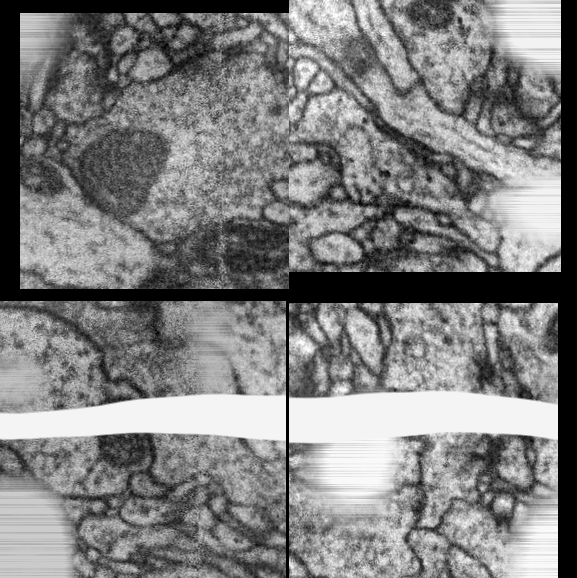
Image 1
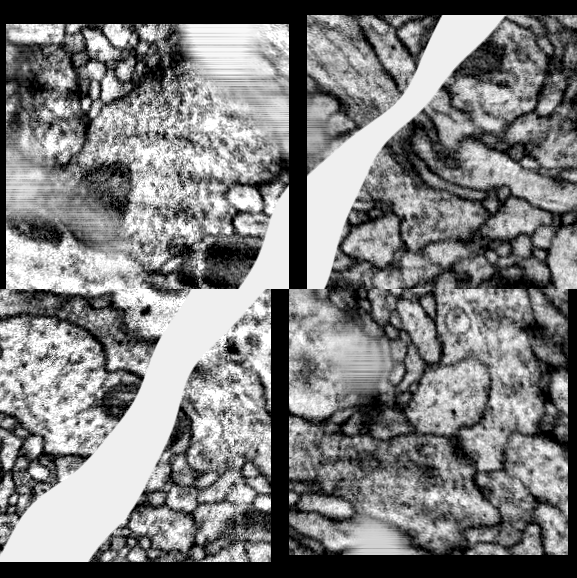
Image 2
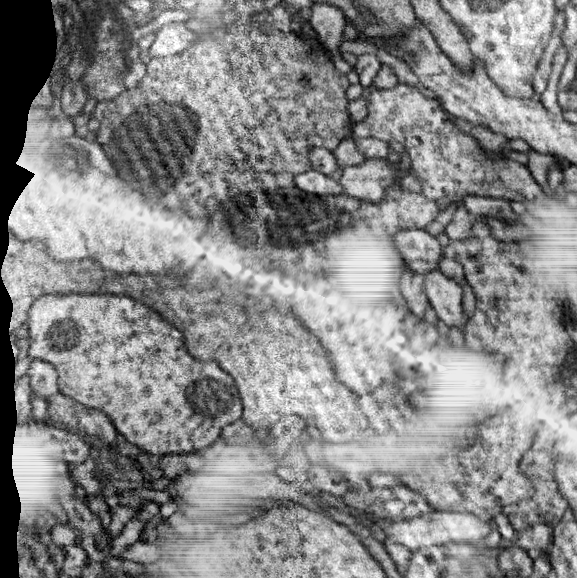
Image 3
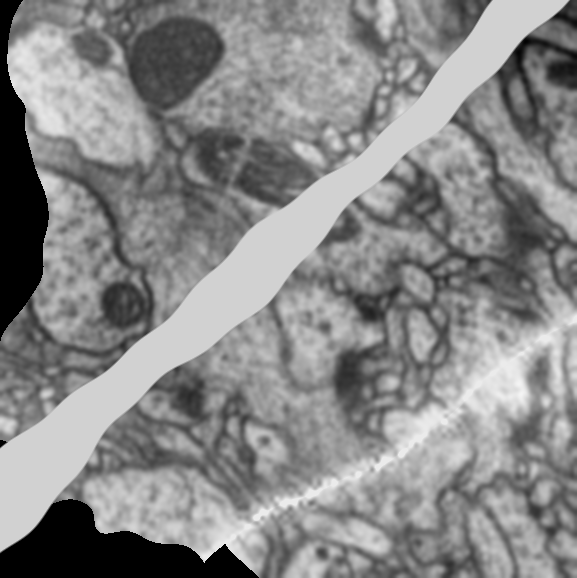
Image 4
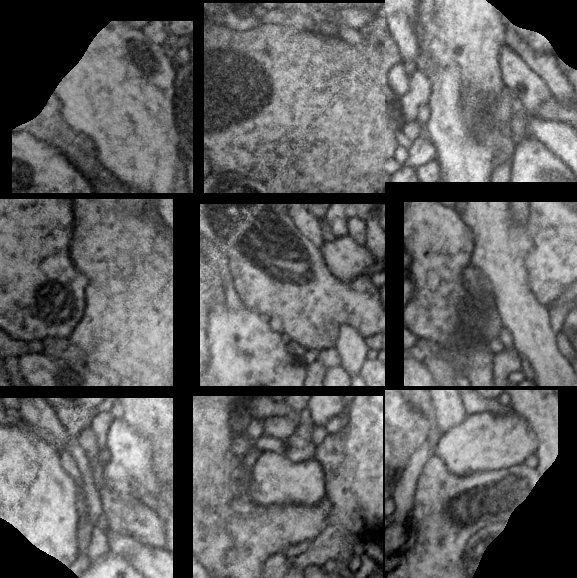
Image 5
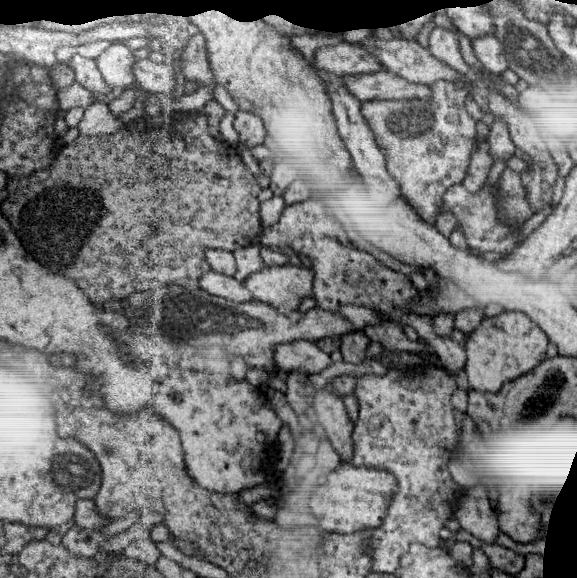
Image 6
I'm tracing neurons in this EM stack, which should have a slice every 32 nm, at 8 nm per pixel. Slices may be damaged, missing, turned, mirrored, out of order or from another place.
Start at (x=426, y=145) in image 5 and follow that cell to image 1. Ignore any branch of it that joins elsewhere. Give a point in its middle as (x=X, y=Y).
(x=306, y=68)

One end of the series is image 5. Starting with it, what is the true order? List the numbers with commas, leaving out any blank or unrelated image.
5, 4, 3, 1, 6, 2

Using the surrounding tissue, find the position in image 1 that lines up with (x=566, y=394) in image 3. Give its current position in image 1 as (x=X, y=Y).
(x=475, y=479)

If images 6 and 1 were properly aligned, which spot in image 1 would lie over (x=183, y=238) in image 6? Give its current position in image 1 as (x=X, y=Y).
(x=245, y=172)

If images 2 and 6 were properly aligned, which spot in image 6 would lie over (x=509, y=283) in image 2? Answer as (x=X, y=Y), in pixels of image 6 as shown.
(x=423, y=363)

